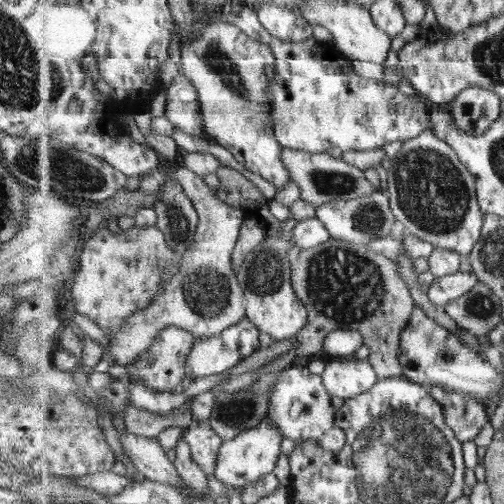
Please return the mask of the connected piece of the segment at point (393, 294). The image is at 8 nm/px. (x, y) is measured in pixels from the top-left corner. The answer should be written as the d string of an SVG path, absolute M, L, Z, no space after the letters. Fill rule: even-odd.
M330 239L316 248L303 249L297 244L289 250L292 253L291 269L293 269L292 287L296 296L307 306L308 323L301 332L295 335L295 344L287 352L278 355L267 365L256 371L257 377L268 372L287 369L291 365L310 357L321 355L323 342L327 334L333 330L357 330L362 334L364 344L370 348L368 360L378 374L378 380L403 377L401 361L402 332L406 330L414 315L415 302L409 290L409 284L403 280L401 272L397 272L395 261L382 253L373 252L367 245Z

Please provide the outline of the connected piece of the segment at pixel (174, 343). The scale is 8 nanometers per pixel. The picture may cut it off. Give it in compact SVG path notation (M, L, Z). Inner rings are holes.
M170 326L166 328L156 339L149 350L142 354L133 365L127 367L129 382L147 386L160 392L173 390L183 382L187 376L187 359L194 346L194 336L185 328Z

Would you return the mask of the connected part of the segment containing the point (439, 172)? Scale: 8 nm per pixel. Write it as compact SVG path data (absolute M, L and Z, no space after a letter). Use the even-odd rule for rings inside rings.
M432 129L425 130L416 139L416 150L400 154L399 151L390 159L387 169L387 186L391 208L401 228L412 233L421 241L430 243L433 248L443 248L459 252L469 258L475 245L482 239L482 229L486 222L486 213L478 203L476 178L462 163L455 149Z

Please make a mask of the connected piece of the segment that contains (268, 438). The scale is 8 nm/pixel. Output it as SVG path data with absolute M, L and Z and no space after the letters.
M265 418L255 428L251 428L236 436L233 440L224 441L218 454L214 476L228 488L244 488L249 482L255 482L272 473L281 456L282 432Z

